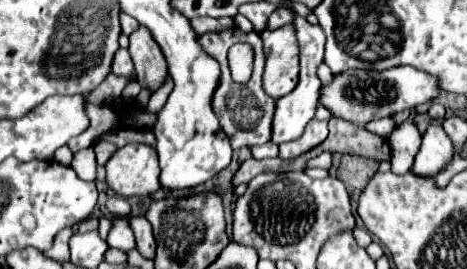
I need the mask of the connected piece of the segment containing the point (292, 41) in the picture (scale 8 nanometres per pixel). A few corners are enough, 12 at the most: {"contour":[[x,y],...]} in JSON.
{"contour":[[296,28],[262,32],[264,90],[278,100],[296,88]]}

